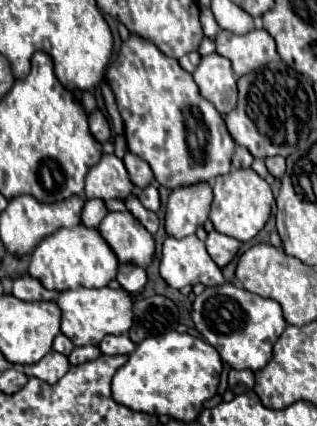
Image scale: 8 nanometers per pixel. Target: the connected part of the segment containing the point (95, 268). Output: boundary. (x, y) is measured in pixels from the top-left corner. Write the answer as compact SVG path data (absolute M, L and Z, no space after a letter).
M76 225L72 229L60 229L34 249L28 267L30 277L38 279L46 289L66 291L76 285L82 287L106 287L118 273L118 259L110 245L102 239L98 229L90 229L84 225Z

